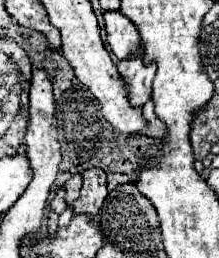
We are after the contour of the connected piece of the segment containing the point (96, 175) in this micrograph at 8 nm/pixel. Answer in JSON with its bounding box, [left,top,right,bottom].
[73,166,107,218]

